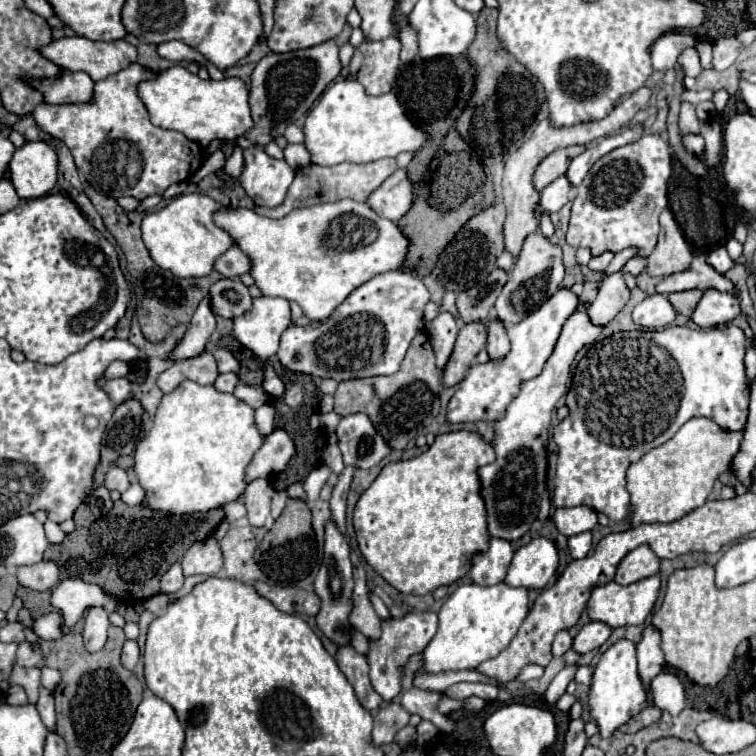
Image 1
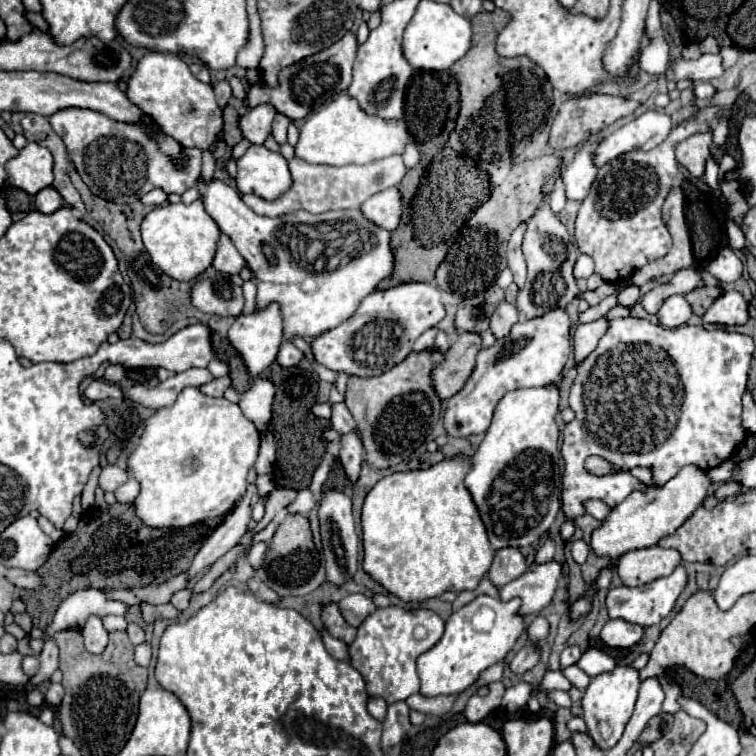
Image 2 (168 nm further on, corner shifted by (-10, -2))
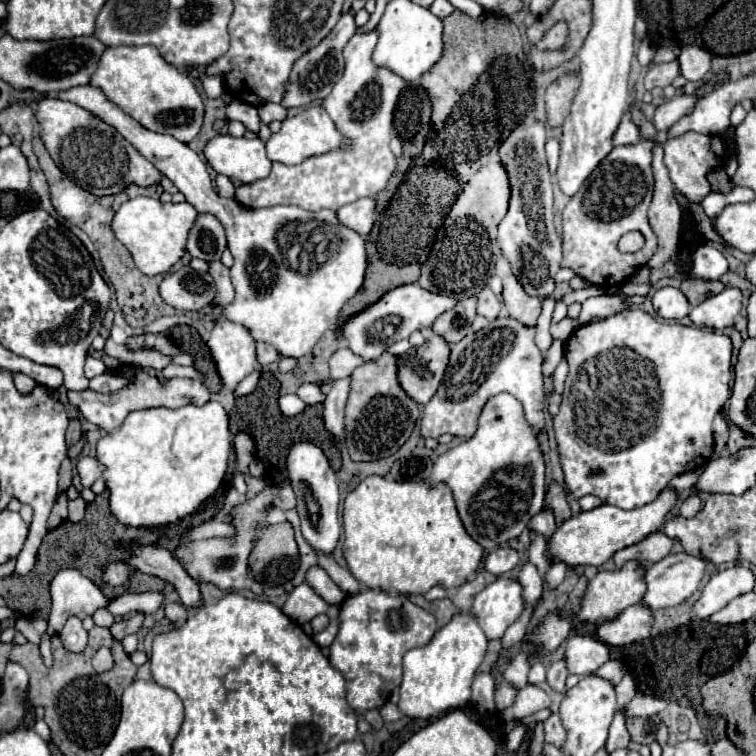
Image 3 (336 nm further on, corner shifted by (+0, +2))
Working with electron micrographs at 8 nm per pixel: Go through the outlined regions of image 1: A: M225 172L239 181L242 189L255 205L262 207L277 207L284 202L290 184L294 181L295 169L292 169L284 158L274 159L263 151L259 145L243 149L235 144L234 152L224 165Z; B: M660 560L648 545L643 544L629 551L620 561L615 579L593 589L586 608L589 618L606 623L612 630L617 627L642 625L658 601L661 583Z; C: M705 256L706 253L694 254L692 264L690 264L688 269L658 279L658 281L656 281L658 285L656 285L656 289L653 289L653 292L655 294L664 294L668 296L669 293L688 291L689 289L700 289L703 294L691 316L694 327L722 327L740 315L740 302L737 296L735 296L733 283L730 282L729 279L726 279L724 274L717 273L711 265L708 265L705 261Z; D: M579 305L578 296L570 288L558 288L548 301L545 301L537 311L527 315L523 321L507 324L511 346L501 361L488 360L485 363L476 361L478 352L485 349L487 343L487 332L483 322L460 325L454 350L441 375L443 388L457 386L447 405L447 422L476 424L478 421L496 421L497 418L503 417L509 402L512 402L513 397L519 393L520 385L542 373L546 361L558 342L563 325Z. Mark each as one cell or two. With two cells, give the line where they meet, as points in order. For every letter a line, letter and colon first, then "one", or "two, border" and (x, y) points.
A: two, border (243, 149), (242, 166), (239, 177), (236, 179)
B: two, border (658, 574), (640, 578), (630, 584), (620, 584), (615, 580), (613, 581)
C: two, border (703, 292), (707, 288), (715, 288), (734, 294)
D: two, border (476, 361), (465, 372), (457, 385)

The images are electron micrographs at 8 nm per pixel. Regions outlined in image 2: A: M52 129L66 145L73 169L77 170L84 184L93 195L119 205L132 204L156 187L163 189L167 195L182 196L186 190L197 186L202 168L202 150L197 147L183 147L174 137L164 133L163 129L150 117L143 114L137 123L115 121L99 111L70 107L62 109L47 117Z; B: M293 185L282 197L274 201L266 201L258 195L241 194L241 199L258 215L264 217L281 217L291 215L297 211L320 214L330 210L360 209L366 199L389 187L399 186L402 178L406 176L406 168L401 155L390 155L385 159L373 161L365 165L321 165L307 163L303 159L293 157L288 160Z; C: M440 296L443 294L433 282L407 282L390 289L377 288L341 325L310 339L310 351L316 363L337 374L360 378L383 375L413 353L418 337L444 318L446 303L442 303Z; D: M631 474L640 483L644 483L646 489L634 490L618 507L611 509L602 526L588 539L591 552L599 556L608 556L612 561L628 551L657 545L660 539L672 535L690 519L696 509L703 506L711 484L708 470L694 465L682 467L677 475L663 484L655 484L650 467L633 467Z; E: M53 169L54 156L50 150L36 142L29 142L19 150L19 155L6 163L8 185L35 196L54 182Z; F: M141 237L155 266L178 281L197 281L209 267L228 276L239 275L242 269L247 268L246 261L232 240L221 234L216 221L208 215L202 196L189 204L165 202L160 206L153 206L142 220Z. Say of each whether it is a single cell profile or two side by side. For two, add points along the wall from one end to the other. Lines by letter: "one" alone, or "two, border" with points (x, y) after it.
A: one
B: one
C: one
D: one
E: one
F: two, border (221, 234), (211, 261), (212, 266)

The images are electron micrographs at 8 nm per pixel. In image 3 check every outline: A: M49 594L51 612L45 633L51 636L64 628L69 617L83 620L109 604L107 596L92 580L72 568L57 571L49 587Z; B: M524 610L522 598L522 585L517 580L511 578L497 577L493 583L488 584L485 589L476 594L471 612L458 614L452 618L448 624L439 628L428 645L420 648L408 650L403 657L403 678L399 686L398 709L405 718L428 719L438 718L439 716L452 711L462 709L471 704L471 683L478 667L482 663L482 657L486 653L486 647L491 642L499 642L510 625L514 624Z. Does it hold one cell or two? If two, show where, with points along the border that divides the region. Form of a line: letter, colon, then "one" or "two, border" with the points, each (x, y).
A: one
B: two, border (471, 611), (482, 633), (490, 642)

